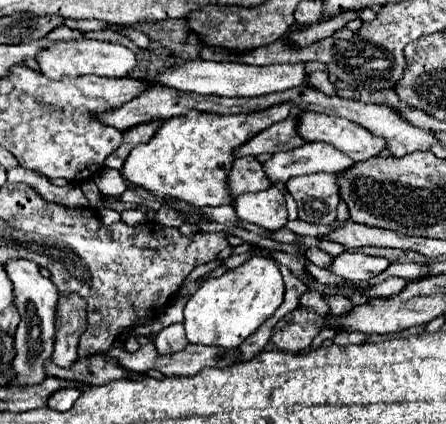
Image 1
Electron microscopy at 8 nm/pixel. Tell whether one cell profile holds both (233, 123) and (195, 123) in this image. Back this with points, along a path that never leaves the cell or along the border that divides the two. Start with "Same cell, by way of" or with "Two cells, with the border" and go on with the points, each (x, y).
Same cell, by way of (230, 122), (213, 128)

